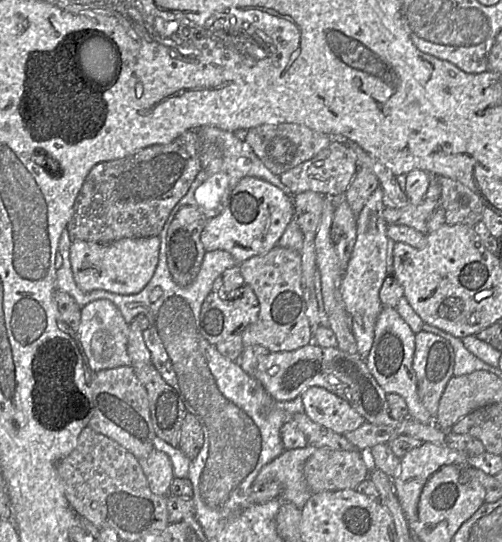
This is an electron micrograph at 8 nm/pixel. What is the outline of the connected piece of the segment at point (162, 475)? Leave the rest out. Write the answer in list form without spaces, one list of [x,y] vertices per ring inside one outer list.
[[[154,450],[148,457],[140,459],[139,463],[152,493],[167,496],[174,479],[172,464],[168,456],[161,451]]]

